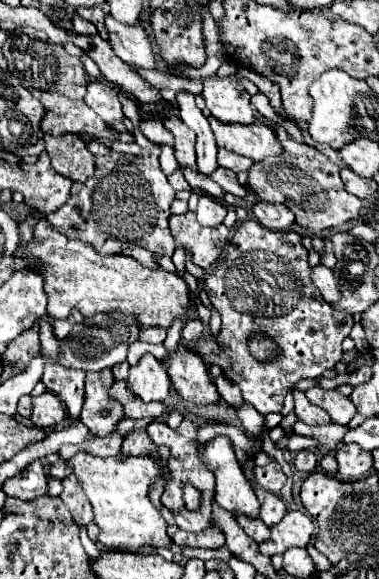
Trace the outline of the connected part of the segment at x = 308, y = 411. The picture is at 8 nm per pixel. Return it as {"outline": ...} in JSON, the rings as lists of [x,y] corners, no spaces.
{"outline":[[[294,390],[294,412],[298,416],[300,422],[304,424],[328,424],[330,422],[330,416],[326,416],[326,412],[314,404],[310,404],[306,400],[306,394],[300,392],[300,390]]]}

